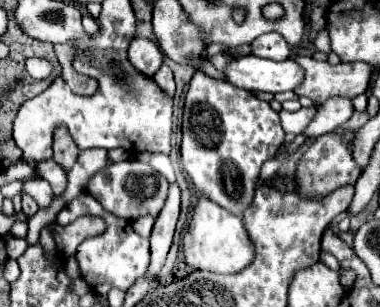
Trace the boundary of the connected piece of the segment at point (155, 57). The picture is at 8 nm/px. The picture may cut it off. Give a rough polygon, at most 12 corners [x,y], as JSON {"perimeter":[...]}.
{"perimeter":[[132,40],[130,64],[148,78],[162,66],[158,46]]}

